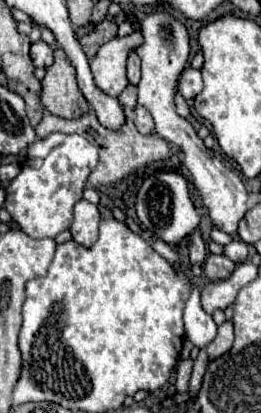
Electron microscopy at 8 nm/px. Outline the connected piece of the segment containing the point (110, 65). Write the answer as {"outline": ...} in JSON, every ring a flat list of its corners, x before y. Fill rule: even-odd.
{"outline":[[135,31,127,37,115,37,109,43,105,43,97,55,91,61,91,71,95,85,105,91,111,97,119,97,119,93,127,87,127,75,125,75,125,63,127,63,127,53,135,47,141,45,143,37,141,31]]}

